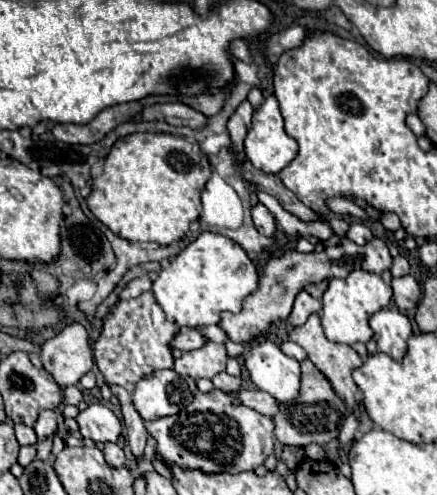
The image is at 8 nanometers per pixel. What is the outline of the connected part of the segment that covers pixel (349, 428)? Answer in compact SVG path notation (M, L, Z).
M351 414L347 420L345 420L345 424L343 424L343 428L341 428L341 432L339 432L339 436L337 436L337 440L339 440L339 448L343 448L343 446L347 446L351 440L353 440L353 436L355 436L355 432L357 432L357 428L359 428L359 424L357 424L357 420L355 420L355 416Z

